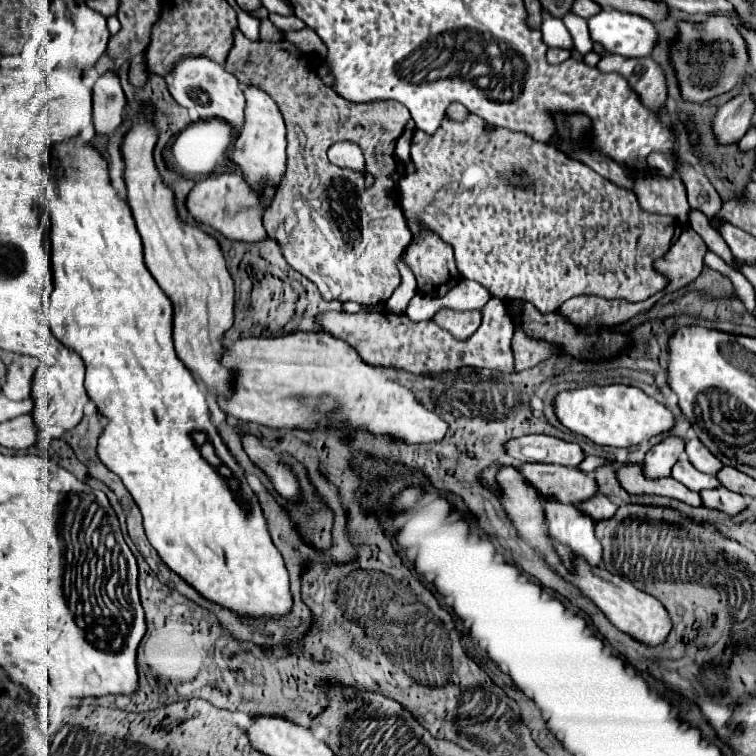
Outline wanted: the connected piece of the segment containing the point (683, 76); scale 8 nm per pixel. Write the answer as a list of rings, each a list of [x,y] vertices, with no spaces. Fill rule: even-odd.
[[[713,16],[707,20],[703,30],[681,24],[681,36],[671,48],[671,60],[677,70],[683,98],[691,102],[705,102],[717,94],[733,90],[737,84],[743,82],[747,68],[747,50],[741,34],[735,30],[737,22],[741,20]]]

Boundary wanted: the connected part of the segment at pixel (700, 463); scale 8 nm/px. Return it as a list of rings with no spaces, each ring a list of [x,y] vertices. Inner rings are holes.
[[[691,438],[687,444],[685,444],[685,452],[689,456],[689,462],[699,470],[699,472],[705,472],[705,474],[715,474],[723,464],[719,462],[719,458],[715,458],[703,444],[699,438]]]

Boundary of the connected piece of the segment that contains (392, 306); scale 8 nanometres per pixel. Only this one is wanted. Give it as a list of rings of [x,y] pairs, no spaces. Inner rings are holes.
[[[403,256],[397,258],[397,270],[401,274],[401,284],[395,288],[393,296],[385,302],[385,310],[393,312],[393,314],[403,314],[409,300],[417,294],[417,282],[415,282],[415,276]]]

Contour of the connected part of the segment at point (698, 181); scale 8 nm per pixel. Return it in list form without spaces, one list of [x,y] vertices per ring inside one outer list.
[[[683,162],[683,166],[679,166],[679,178],[687,186],[687,196],[689,196],[691,208],[701,210],[707,218],[713,220],[719,214],[719,210],[723,208],[723,200],[717,194],[717,190],[713,188],[713,184],[709,182],[709,178],[703,172],[697,172],[687,162]]]

